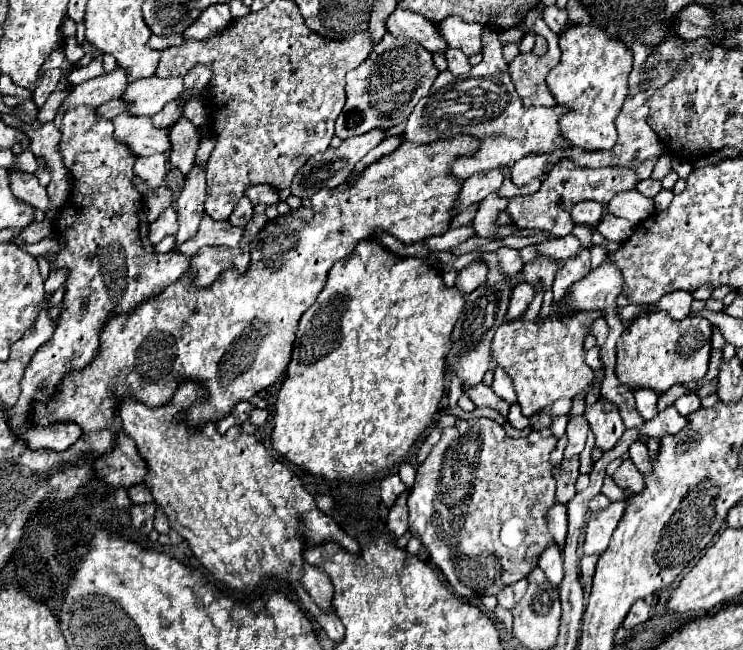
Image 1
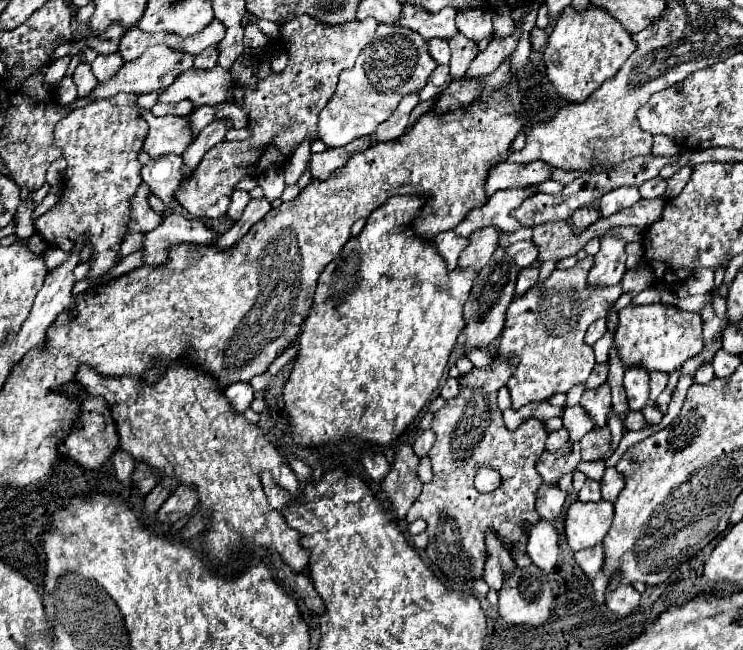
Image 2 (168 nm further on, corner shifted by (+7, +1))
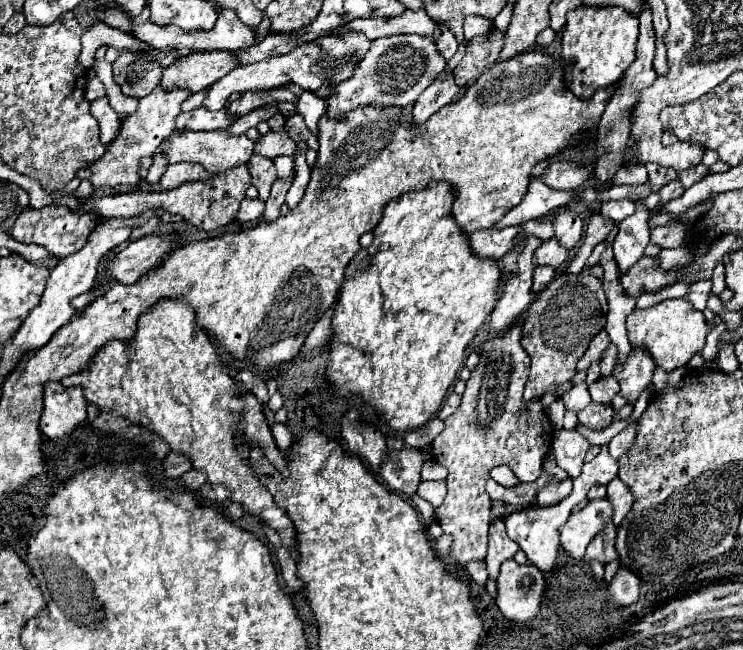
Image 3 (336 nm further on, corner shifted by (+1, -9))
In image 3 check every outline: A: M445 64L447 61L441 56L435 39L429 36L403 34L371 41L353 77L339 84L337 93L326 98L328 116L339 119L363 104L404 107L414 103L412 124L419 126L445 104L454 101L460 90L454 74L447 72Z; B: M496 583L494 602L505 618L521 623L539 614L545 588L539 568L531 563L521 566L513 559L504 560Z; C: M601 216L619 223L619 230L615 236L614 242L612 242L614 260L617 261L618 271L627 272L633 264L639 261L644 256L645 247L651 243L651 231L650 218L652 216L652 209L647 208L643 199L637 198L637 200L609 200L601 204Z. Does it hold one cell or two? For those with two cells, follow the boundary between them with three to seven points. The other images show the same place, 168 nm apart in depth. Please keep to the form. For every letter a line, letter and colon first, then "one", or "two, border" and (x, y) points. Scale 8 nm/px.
A: two, border (444, 68), (434, 82), (414, 102)
B: one
C: two, border (631, 202), (634, 204), (634, 211), (619, 223)

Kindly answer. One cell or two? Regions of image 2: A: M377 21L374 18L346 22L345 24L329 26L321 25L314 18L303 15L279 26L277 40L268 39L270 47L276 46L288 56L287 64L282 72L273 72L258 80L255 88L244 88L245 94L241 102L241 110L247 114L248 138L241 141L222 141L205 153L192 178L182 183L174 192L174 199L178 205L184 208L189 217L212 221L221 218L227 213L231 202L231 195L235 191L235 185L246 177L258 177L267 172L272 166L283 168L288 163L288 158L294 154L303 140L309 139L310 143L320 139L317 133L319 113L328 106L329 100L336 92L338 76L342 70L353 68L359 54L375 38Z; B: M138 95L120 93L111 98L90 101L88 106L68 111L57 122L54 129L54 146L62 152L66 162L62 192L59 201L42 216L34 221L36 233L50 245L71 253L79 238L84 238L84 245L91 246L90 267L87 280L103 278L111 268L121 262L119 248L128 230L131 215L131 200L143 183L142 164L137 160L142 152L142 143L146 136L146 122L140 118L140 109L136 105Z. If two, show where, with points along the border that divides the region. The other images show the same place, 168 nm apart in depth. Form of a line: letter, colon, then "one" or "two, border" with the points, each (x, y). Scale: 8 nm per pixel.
A: one
B: one

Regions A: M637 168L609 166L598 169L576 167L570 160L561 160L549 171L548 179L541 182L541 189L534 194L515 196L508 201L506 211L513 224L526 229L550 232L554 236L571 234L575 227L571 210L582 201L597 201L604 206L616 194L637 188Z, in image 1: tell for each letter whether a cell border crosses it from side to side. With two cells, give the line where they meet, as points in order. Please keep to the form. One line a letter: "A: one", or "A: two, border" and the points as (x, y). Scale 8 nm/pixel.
A: one

